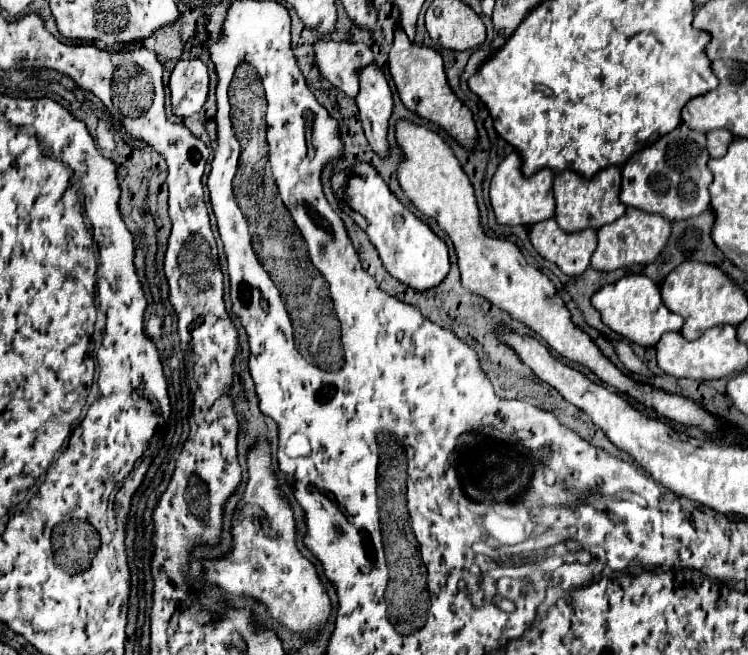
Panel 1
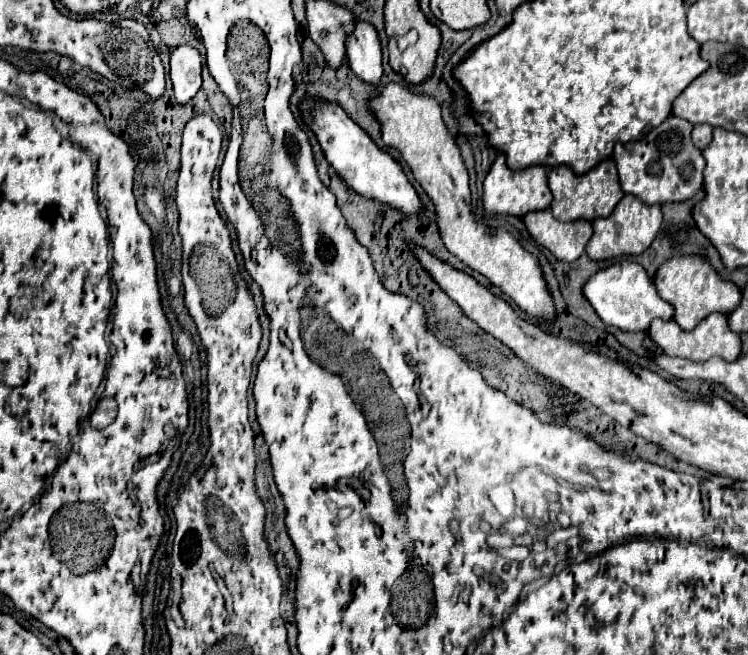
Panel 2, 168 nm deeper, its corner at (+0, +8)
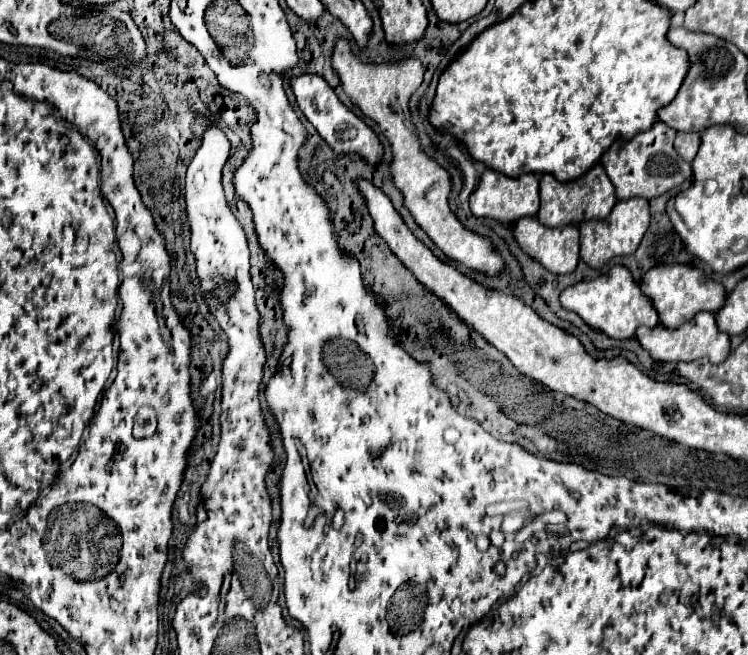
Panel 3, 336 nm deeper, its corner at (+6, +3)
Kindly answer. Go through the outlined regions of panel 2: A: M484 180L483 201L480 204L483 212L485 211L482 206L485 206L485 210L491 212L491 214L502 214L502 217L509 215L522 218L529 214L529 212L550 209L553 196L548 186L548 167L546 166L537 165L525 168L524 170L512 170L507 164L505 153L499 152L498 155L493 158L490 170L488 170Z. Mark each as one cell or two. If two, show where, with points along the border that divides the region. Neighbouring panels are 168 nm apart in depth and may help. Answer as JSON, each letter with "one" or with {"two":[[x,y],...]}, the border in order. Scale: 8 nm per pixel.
{"A":"one"}

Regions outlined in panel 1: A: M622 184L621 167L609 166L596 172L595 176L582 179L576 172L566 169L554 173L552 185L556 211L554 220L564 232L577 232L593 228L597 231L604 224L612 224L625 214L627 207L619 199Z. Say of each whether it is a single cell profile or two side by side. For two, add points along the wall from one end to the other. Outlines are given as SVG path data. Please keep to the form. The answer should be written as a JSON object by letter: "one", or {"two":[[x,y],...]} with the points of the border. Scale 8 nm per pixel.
{"A":"one"}

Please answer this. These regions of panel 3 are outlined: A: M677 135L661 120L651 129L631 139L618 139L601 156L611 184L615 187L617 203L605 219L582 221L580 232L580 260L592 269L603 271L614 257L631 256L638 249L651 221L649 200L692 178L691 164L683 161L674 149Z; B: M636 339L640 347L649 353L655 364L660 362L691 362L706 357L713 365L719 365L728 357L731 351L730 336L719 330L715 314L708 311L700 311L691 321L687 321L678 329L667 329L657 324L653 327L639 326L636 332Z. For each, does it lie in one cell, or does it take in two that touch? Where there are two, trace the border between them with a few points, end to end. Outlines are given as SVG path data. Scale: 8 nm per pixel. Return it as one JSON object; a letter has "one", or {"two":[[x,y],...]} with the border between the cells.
{"A":{"two":[[618,200],[633,196],[642,196],[648,200]]},"B":"one"}

